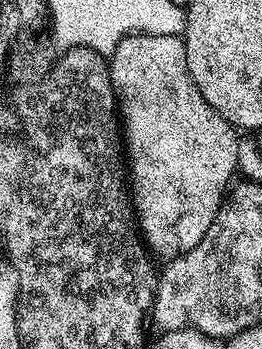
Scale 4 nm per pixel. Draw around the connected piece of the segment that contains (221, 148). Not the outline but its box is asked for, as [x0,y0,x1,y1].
[108,35,238,260]

